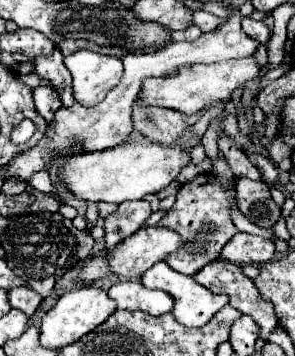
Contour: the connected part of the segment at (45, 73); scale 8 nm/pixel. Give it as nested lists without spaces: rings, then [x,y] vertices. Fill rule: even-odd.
[[[54,49],[50,57],[38,57],[34,59],[36,63],[36,75],[40,79],[46,79],[52,87],[60,89],[60,101],[70,107],[74,103],[72,95],[72,77],[70,71],[62,63],[62,53],[60,49]]]

